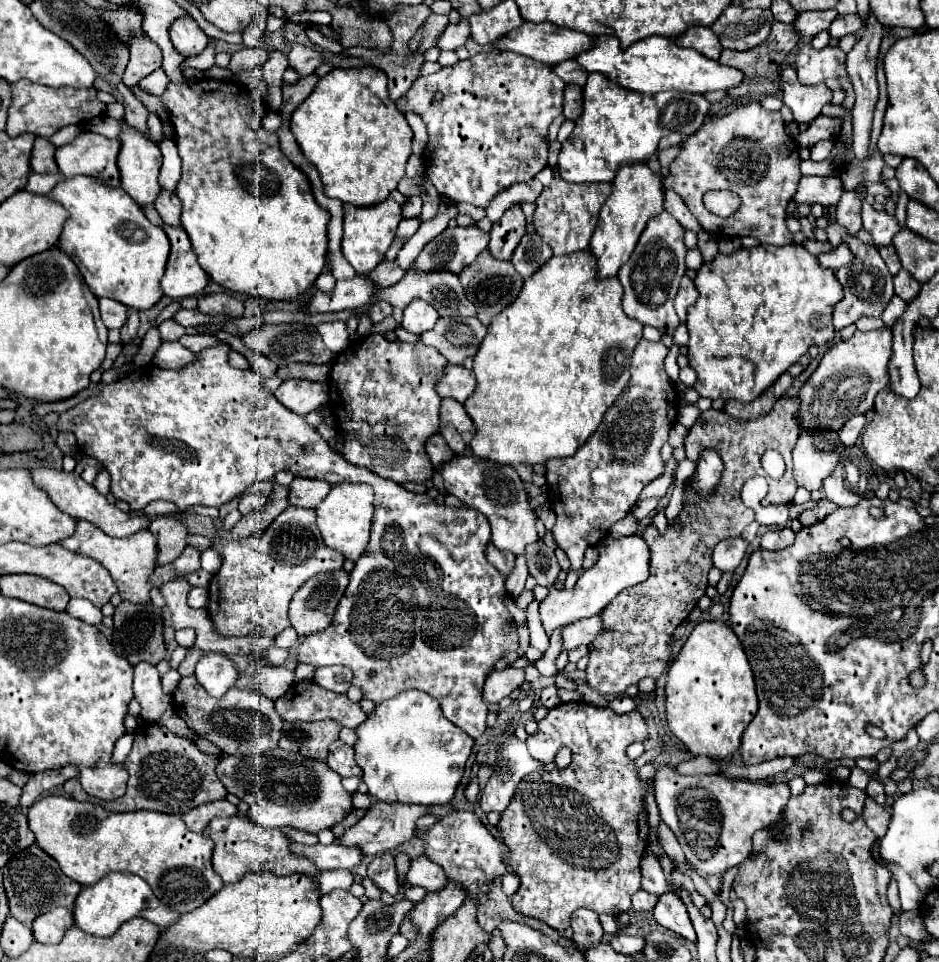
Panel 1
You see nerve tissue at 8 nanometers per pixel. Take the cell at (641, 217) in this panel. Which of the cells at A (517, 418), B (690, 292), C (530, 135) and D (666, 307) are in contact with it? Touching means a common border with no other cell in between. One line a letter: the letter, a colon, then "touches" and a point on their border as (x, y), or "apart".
A: touches (596, 266)
B: apart
C: apart
D: touches (638, 240)

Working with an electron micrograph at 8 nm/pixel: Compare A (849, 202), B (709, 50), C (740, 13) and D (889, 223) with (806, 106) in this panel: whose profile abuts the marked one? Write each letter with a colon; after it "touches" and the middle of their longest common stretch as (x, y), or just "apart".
A: apart
B: apart
C: apart
D: apart

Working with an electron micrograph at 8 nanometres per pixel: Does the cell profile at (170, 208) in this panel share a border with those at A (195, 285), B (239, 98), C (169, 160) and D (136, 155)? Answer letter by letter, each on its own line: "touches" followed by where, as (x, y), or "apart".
A: touches (171, 224)
B: touches (180, 205)
C: touches (168, 189)
D: touches (157, 195)

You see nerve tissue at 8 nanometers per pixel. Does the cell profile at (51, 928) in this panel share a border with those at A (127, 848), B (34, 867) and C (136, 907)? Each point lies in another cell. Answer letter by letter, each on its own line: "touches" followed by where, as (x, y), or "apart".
A: apart
B: touches (50, 910)
C: touches (72, 916)

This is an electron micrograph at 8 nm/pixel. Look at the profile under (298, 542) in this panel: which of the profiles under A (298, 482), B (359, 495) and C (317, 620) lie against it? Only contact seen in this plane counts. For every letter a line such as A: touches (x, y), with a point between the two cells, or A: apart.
A: touches (302, 507)
B: touches (324, 540)
C: touches (301, 585)

